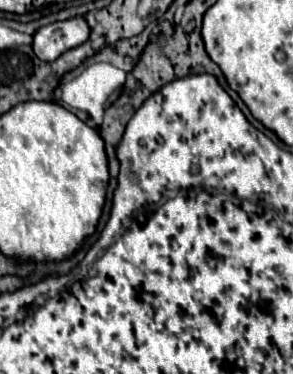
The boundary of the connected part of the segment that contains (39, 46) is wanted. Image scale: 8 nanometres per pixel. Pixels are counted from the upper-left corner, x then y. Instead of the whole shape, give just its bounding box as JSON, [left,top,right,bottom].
[32,17,90,61]

